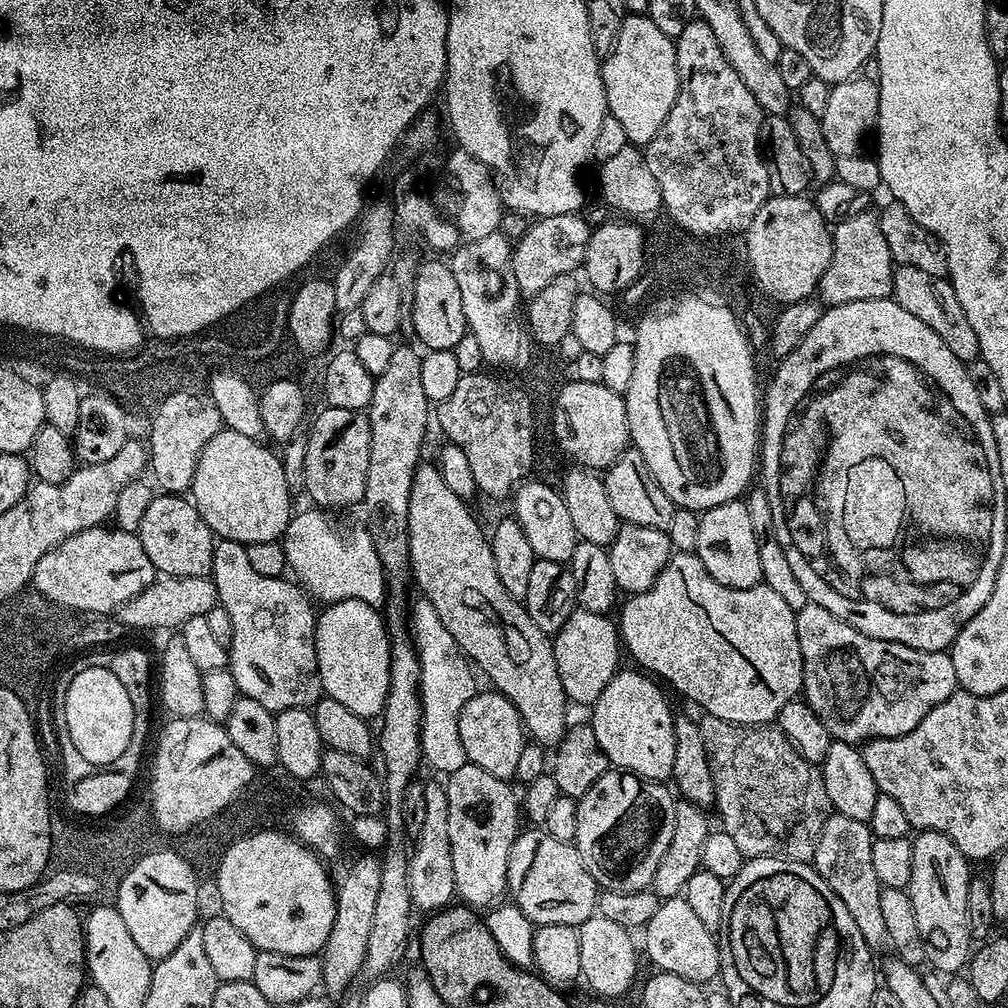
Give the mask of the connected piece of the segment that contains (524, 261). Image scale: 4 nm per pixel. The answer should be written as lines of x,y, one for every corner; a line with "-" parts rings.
580,214
542,216
533,219
512,249
512,269
514,282
518,282
521,297
531,298
543,290
554,278
579,269
584,262
584,252
588,249
590,224

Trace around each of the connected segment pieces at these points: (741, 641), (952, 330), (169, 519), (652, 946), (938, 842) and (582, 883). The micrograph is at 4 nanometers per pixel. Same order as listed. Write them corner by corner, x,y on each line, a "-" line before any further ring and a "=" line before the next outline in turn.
676,552
650,590
629,595
625,600
624,609
623,604
619,609
618,631
627,655
629,652
641,669
659,678
669,689
672,687
704,708
700,710
707,715
735,724
772,724
788,700
801,695
804,663
798,646
796,614
763,582
752,588
722,586
722,582
710,578
695,552
=
901,264
892,273
891,299
895,300
898,306
902,306
902,310
914,314
914,318
926,322
926,326
930,326
930,330
934,330
934,334
938,334
938,338
946,342
946,347
950,349
950,354
954,354
954,358
971,362
979,357
978,334
974,334
973,328
970,327
970,321
962,311
962,302
958,302
958,294
954,294
951,280
926,274
918,270
918,266
=
180,494
153,495
138,535
146,558
150,558
157,573
165,576
208,576
211,573
214,534
191,499
=
668,898
661,902
658,914
654,914
654,918
650,918
650,922
644,925
642,935
644,935
643,951
644,948
648,951
649,958
656,963
655,967
659,971
678,974
678,978
686,978
701,986
707,985
707,980
715,981
719,977
720,945
717,937
710,930
706,930
706,926
702,926
702,921
694,914
694,910
690,910
690,902
683,898
=
917,831
912,840
912,848
913,861
906,891
910,906
914,906
914,914
918,918
918,930
922,933
922,942
926,946
926,961
941,970
959,973
969,963
970,949
974,944
967,920
968,884
974,877
972,872
968,873
970,862
962,854
962,850
958,850
958,846
954,846
954,842
950,842
950,838
946,838
946,834
941,832
=
536,826
529,829
517,835
510,850
507,891
510,896
512,892
511,899
536,926
585,924
596,912
598,885
590,870
586,870
575,843
558,842
558,838

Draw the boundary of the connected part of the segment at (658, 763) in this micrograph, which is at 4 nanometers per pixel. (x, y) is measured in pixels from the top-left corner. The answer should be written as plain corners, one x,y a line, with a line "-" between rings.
640,670
624,671
617,671
616,676
606,682
606,690
602,690
596,703
591,705
590,723
598,738
598,746
602,746
609,765
632,772
643,780
667,781
674,770
674,712
668,709
668,700
664,697
665,689
651,675

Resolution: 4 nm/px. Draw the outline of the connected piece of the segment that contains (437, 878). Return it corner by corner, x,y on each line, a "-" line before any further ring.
443,783
428,784
428,813
422,826
422,834
415,837
414,847
410,852
408,862
408,884
411,892
411,903
417,909
425,908
425,913
431,914
453,903
456,896
454,882
454,866
450,854
450,822
448,821
448,790

